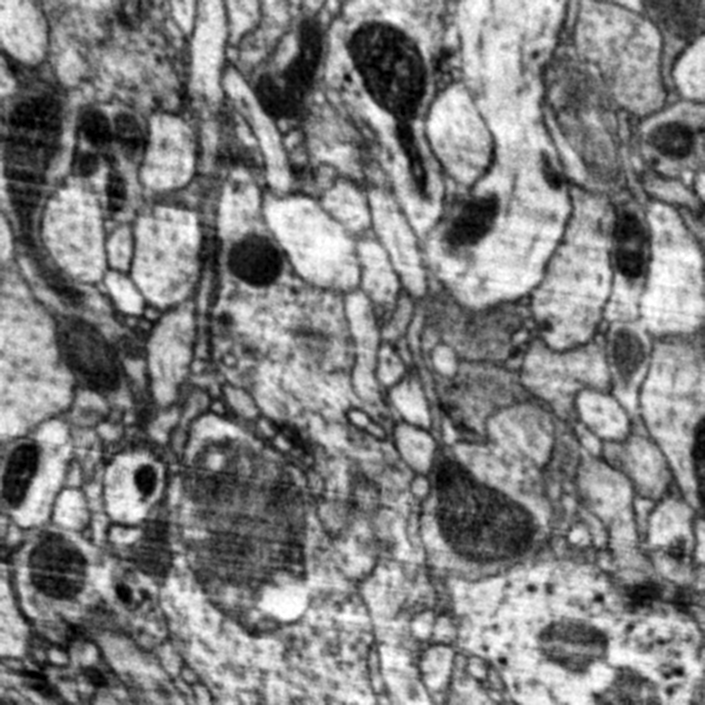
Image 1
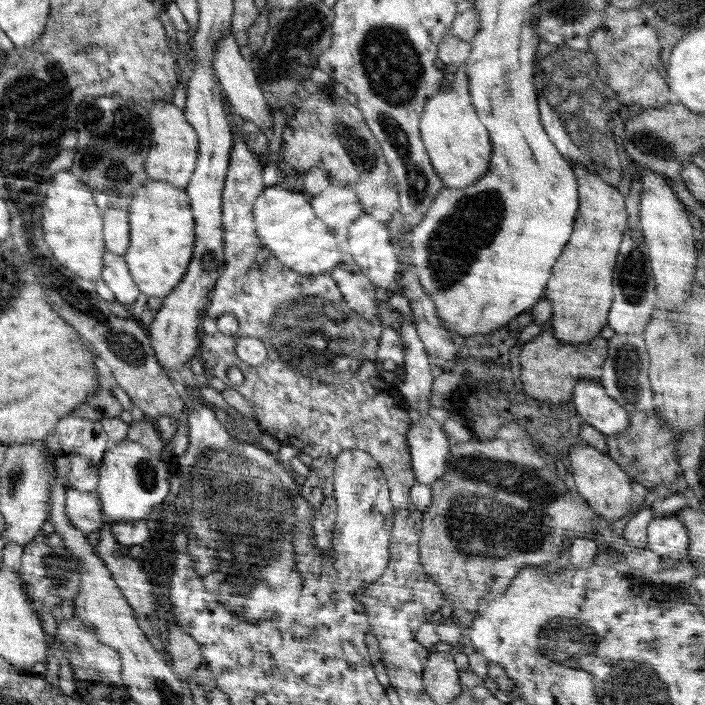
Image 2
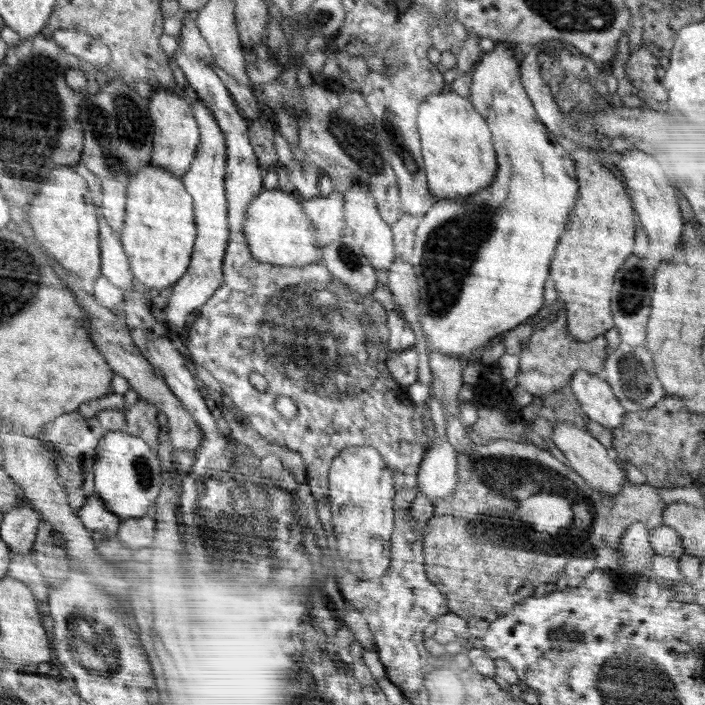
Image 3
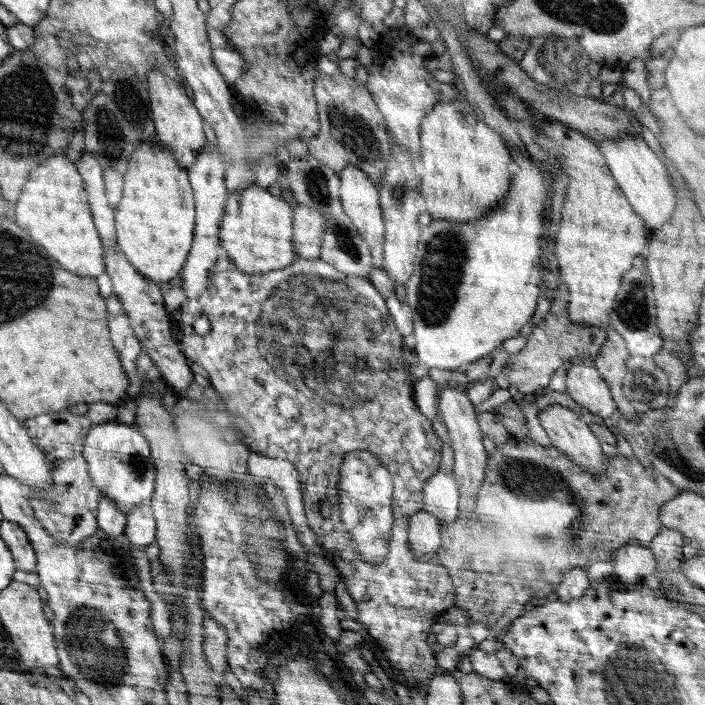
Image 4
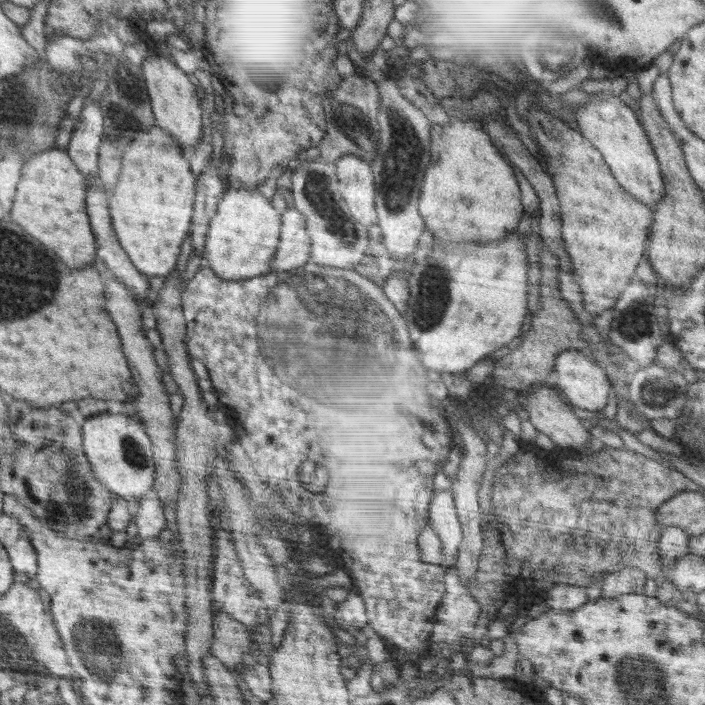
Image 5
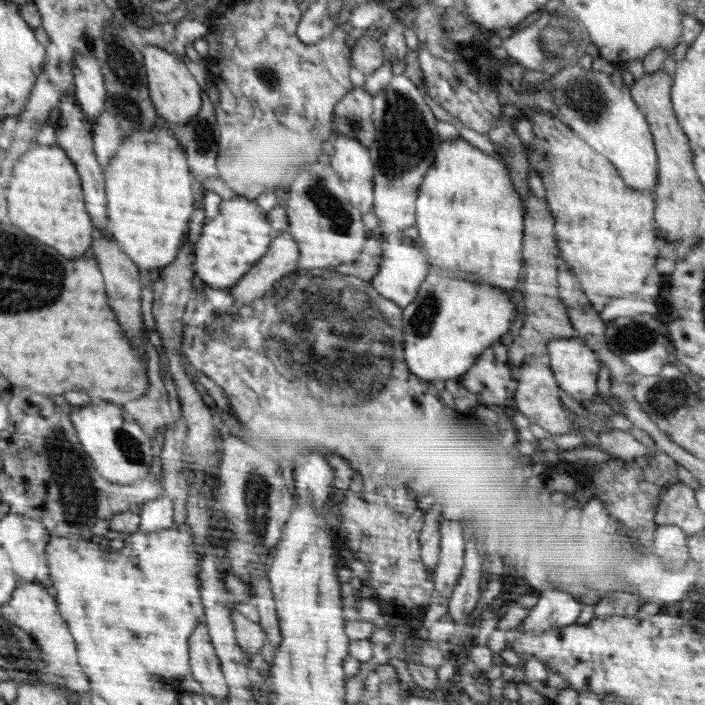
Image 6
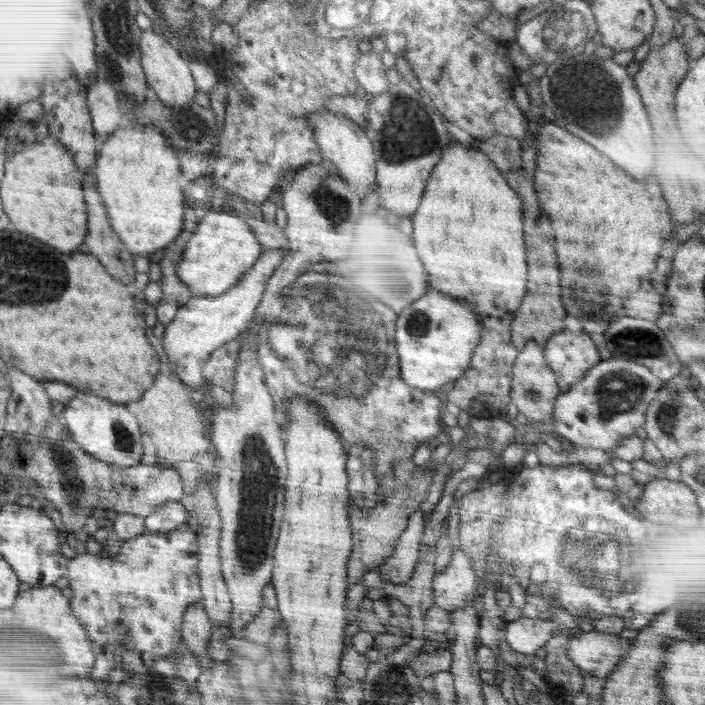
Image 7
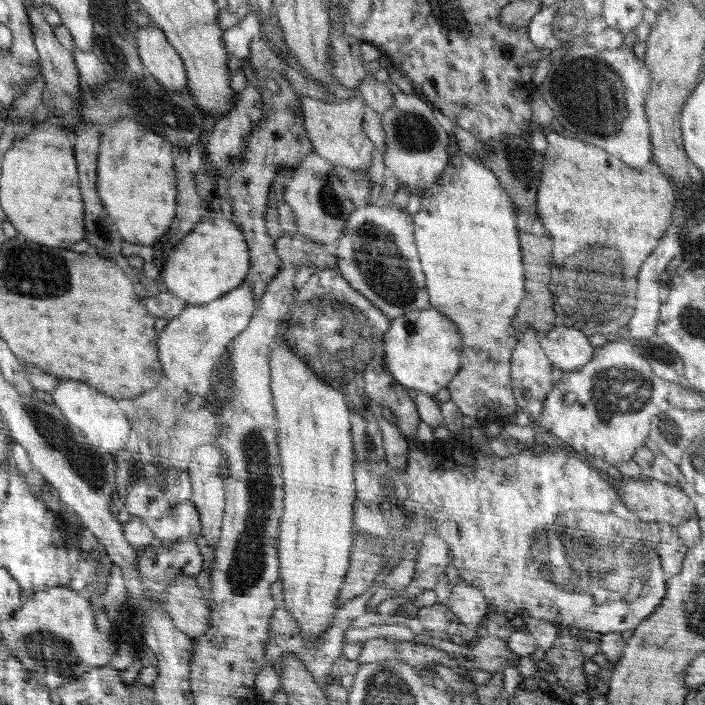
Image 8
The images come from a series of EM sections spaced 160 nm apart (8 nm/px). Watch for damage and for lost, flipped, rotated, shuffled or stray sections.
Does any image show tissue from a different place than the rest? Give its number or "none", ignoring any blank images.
none

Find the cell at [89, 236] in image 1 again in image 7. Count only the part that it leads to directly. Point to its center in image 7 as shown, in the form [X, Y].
[41, 193]

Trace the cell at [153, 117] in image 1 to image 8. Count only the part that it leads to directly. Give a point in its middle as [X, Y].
[158, 55]

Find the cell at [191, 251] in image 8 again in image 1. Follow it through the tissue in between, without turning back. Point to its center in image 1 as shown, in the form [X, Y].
[322, 252]

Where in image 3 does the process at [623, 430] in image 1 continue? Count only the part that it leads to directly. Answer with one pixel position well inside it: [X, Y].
[593, 392]

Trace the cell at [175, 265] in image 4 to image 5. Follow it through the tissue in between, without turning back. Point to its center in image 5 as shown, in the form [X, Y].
[151, 206]

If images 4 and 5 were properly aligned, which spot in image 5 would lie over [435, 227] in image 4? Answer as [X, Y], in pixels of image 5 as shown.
[435, 227]

